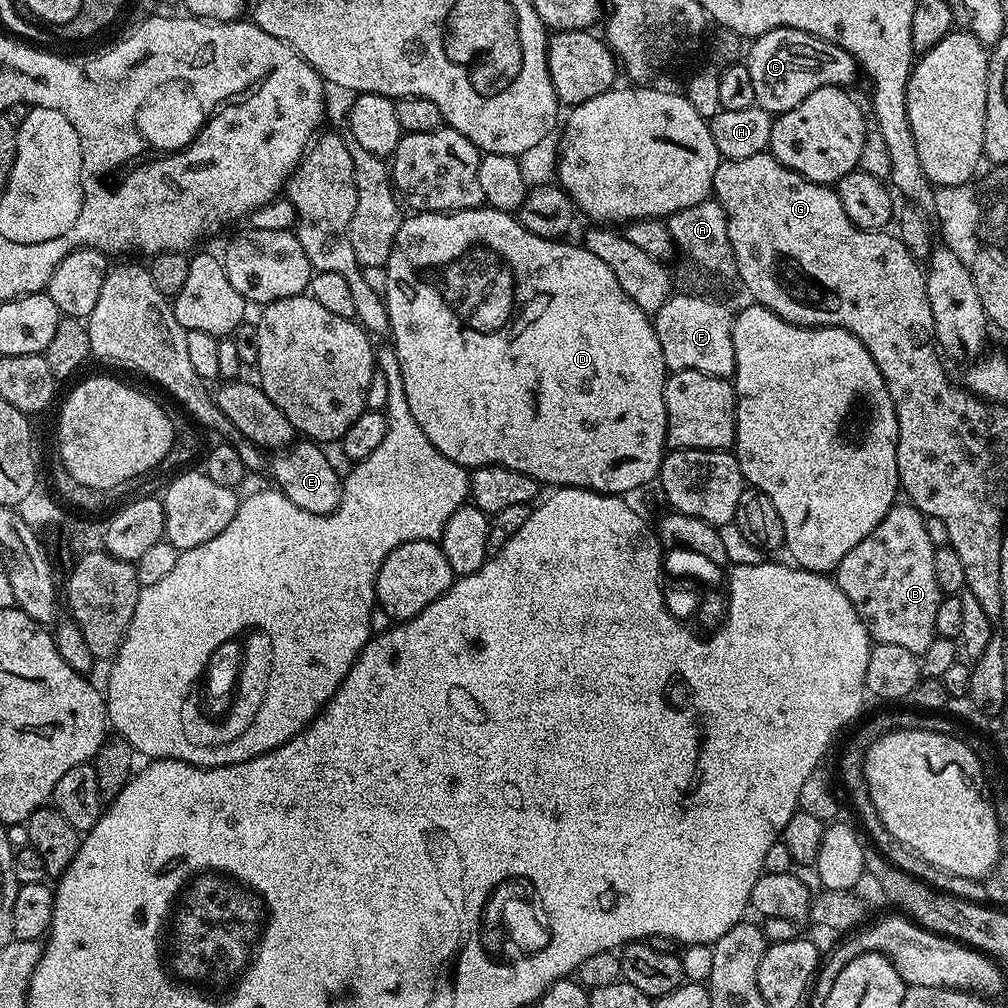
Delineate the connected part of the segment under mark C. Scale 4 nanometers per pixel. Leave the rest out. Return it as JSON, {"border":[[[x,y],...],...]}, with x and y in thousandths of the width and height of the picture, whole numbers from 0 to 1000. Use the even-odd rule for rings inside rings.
{"border":[[[769,28],[749,37],[745,44],[740,63],[748,81],[750,103],[767,113],[792,105],[794,96],[808,93],[808,89],[819,85],[841,85],[851,75],[850,62],[839,50],[787,28]]]}

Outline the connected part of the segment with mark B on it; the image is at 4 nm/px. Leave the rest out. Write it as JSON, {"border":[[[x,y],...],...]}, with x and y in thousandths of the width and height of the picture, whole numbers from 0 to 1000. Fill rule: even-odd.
{"border":[[[904,499],[886,500],[879,514],[835,554],[827,568],[829,580],[843,593],[843,601],[855,613],[862,632],[871,639],[895,641],[911,652],[930,632],[927,609],[931,609],[935,594],[931,573],[927,573],[930,543],[925,540],[917,517],[917,509]]]}

